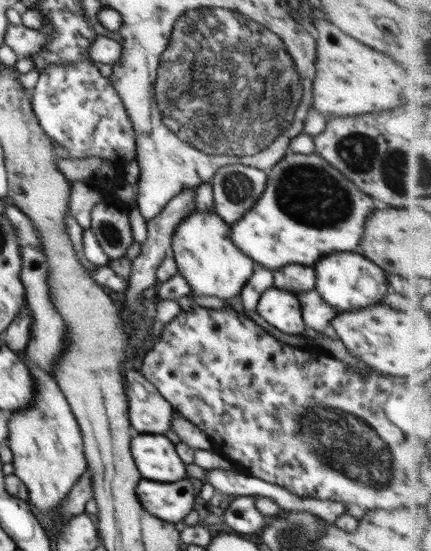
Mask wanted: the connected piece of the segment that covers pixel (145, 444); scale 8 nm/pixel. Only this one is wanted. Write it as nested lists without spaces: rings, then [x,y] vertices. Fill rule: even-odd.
[[[137,434],[131,440],[130,452],[142,478],[155,482],[177,482],[185,478],[185,464],[177,456],[171,440],[161,434]]]

